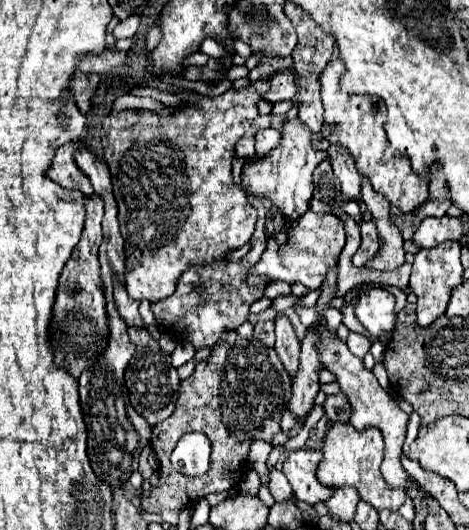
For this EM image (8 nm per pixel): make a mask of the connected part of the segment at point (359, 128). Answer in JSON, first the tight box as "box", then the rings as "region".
{"box":[321,57,429,213],"region":[[[337,57],[329,61],[329,65],[321,73],[321,101],[324,108],[324,124],[341,127],[341,143],[337,141],[337,135],[331,135],[331,141],[345,147],[363,177],[367,177],[377,193],[381,193],[391,205],[395,205],[401,213],[411,213],[413,209],[421,207],[429,193],[427,193],[427,181],[417,177],[409,165],[409,159],[391,149],[387,135],[385,135],[385,113],[383,113],[383,101],[371,95],[347,95],[339,89],[339,75],[343,73],[343,61]]]}

